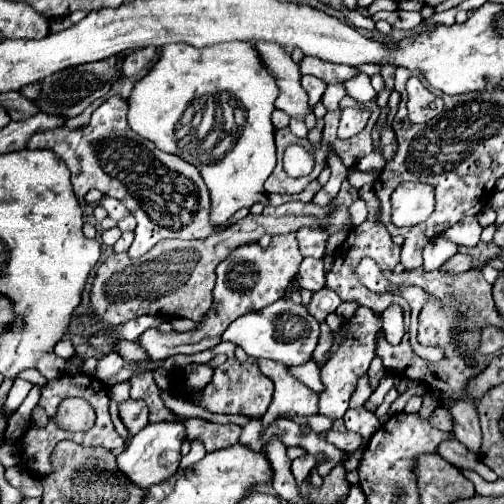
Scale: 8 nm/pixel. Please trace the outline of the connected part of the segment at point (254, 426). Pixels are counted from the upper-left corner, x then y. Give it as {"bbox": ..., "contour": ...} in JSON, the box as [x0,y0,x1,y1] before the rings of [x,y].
{"bbox":[239,420,263,452],"contour":[[[249,420],[245,426],[241,426],[241,438],[239,444],[251,448],[253,452],[261,452],[263,450],[263,442],[261,442],[261,420]]]}

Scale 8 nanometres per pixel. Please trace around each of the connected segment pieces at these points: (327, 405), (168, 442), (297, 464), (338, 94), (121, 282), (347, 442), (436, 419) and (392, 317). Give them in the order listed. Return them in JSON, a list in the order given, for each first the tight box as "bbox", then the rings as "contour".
[{"bbox":[319,308,381,420],"contour":[[[357,308],[355,316],[343,324],[343,340],[331,360],[321,368],[321,380],[325,384],[325,392],[319,394],[319,414],[329,416],[333,420],[343,418],[349,408],[351,394],[357,388],[357,380],[367,374],[371,360],[375,358],[375,332],[381,328],[381,318],[373,314],[371,308]]]},{"bbox":[117,422,187,490],"contour":[[[157,422],[145,426],[139,434],[135,434],[127,446],[125,452],[117,456],[117,464],[121,472],[133,480],[139,488],[147,490],[153,484],[159,484],[173,476],[179,470],[179,460],[181,460],[181,444],[187,438],[183,422]]]},{"bbox":[291,454,317,486],"contour":[[[305,454],[305,456],[301,456],[301,458],[297,458],[297,460],[291,462],[291,472],[293,472],[293,476],[295,476],[297,486],[301,486],[301,482],[309,476],[309,472],[311,472],[315,466],[317,466],[317,458],[311,456],[311,454]]]},{"bbox":[323,84,345,108],"contour":[[[329,84],[325,94],[323,94],[323,104],[325,108],[337,108],[339,100],[345,96],[345,88],[337,86],[337,84]]]},{"bbox":[91,214,317,326],"contour":[[[249,214],[249,216],[241,218],[241,220],[237,220],[233,226],[229,226],[229,230],[215,232],[215,234],[211,234],[209,238],[203,238],[203,240],[161,240],[161,242],[155,244],[145,256],[141,256],[141,258],[137,258],[137,260],[129,258],[127,252],[111,254],[111,256],[99,266],[99,272],[97,272],[97,276],[95,276],[95,282],[93,282],[93,288],[91,288],[91,308],[97,312],[97,318],[99,318],[103,324],[109,324],[109,326],[123,324],[123,322],[133,320],[133,318],[143,316],[143,314],[151,314],[151,316],[159,316],[159,314],[163,314],[163,316],[183,316],[183,318],[191,318],[193,322],[199,322],[199,320],[203,320],[203,316],[205,316],[207,310],[211,308],[211,290],[213,290],[213,284],[215,284],[215,266],[217,266],[221,260],[225,260],[225,258],[231,254],[231,250],[235,250],[239,244],[257,242],[263,234],[271,234],[271,236],[275,236],[275,234],[287,234],[287,232],[295,232],[297,228],[303,228],[303,226],[313,226],[313,228],[317,228],[315,218],[313,218],[313,216],[283,216],[283,218],[273,218],[273,216],[263,216],[263,214],[259,214],[259,216]]]},{"bbox":[325,430,367,452],"contour":[[[329,430],[329,432],[325,434],[325,440],[331,442],[333,446],[337,446],[337,448],[343,450],[343,452],[355,452],[355,450],[359,450],[359,448],[363,448],[363,446],[367,444],[359,434],[349,432],[349,430],[345,430],[345,432]]]},{"bbox":[429,406,453,432],"contour":[[[437,406],[437,408],[433,410],[433,414],[431,414],[429,422],[431,422],[431,426],[433,426],[433,428],[447,430],[447,432],[451,432],[451,430],[453,430],[453,418],[451,418],[451,414],[449,414],[447,410],[443,410],[443,406]]]},{"bbox":[383,304,405,344],"contour":[[[391,304],[385,312],[383,312],[383,332],[385,332],[385,340],[389,344],[399,344],[403,334],[405,334],[405,326],[403,326],[403,308],[397,304]]]}]

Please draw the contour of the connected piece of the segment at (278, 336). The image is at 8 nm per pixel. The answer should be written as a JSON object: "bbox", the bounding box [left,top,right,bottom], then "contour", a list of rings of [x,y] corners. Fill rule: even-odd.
{"bbox":[223,300,319,366],"contour":[[[277,300],[265,306],[263,310],[243,314],[235,322],[231,322],[229,328],[223,332],[223,340],[243,348],[247,356],[267,358],[283,362],[287,366],[299,366],[309,362],[317,346],[317,338],[319,338],[317,320],[307,312],[303,304],[293,304],[291,300]]]}

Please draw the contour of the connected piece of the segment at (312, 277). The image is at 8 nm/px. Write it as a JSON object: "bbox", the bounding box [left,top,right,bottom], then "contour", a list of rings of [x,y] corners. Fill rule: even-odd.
{"bbox":[295,258,325,292],"contour":[[[303,258],[295,282],[297,282],[299,288],[307,288],[311,292],[317,292],[317,290],[325,288],[323,262],[321,260],[313,260],[313,258]]]}

